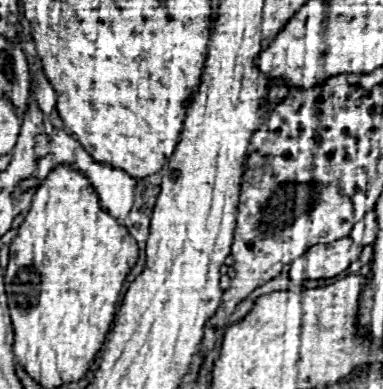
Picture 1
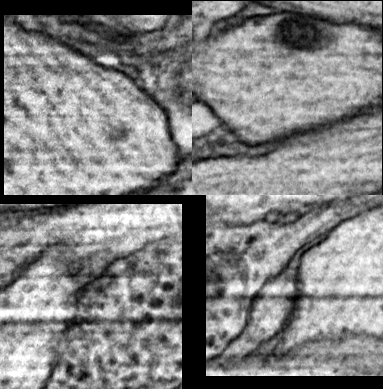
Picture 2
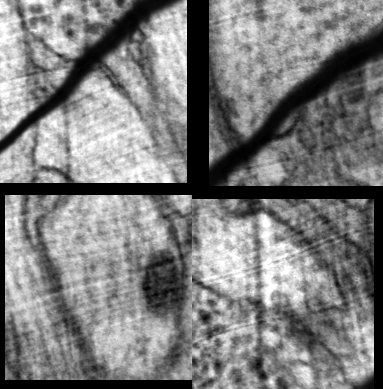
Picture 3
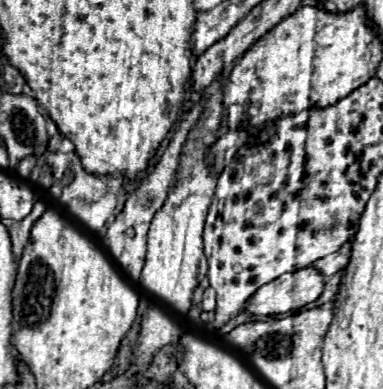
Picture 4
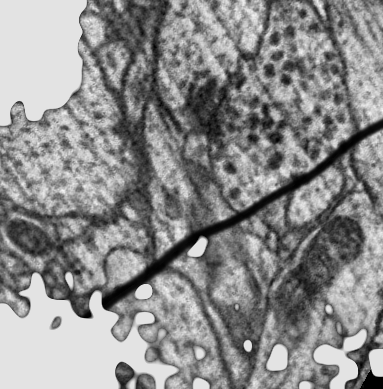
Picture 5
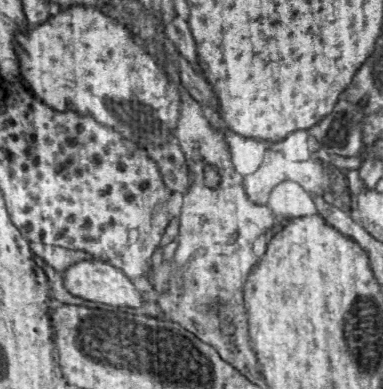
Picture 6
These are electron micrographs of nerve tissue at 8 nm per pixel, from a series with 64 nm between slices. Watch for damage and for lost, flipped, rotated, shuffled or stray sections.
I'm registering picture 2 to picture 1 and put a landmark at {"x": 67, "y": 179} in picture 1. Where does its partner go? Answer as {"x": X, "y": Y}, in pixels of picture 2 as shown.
{"x": 186, "y": 84}

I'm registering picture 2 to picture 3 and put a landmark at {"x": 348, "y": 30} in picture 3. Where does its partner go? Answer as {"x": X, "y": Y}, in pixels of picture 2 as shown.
{"x": 20, "y": 80}

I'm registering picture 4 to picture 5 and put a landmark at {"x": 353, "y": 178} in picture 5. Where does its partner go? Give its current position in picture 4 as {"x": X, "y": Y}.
{"x": 322, "y": 302}

